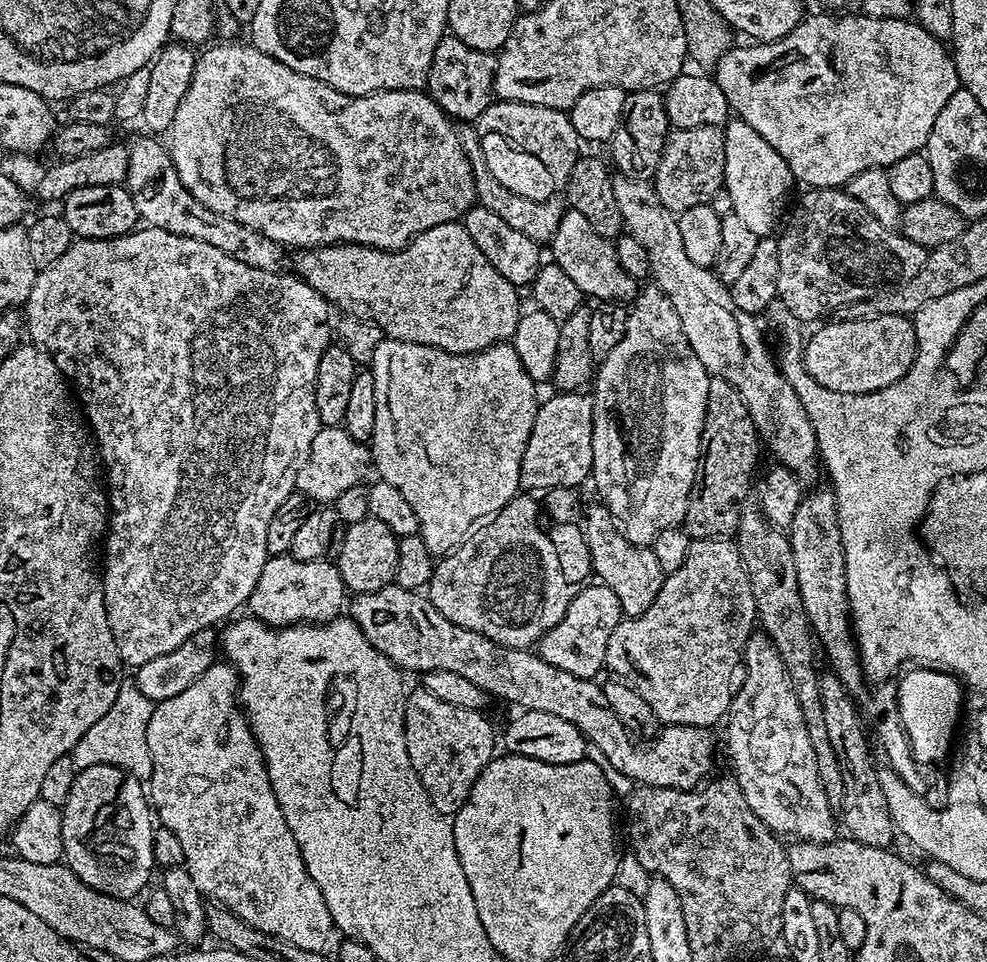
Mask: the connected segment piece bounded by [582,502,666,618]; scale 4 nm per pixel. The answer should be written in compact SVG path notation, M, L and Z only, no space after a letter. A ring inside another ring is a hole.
M596 502L596 505L586 512L582 516L582 527L592 555L593 573L598 577L599 583L610 586L610 590L618 594L620 610L625 617L640 616L650 610L650 602L658 598L658 590L662 590L666 573L662 566L658 566L658 558L654 558L651 547L635 544L624 537L615 518L603 503Z

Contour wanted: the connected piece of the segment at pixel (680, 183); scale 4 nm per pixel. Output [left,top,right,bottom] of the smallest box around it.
[654,126,726,214]

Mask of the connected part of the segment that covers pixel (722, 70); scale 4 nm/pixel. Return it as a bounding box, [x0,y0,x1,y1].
[714,14,961,189]

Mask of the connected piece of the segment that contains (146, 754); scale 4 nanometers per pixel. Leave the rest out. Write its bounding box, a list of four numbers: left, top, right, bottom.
[70,679,155,782]

